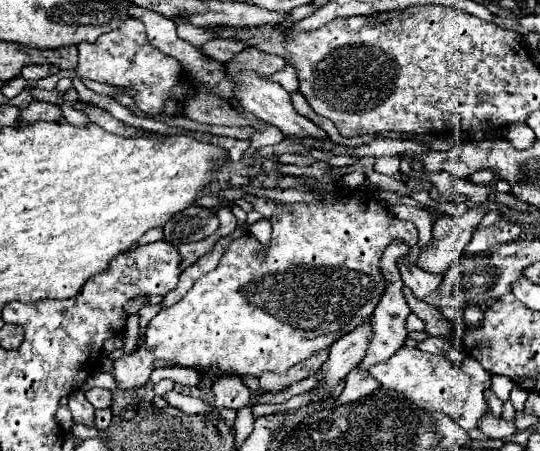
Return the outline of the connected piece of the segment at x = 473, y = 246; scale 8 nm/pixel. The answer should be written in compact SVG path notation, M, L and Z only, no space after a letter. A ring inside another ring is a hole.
M489 212L483 216L479 226L475 228L475 234L473 234L471 242L465 246L463 254L481 254L495 244L519 240L519 234L521 234L519 224L509 222L499 212Z

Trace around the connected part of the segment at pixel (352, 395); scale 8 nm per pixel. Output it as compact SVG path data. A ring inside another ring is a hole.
M355 366L347 378L345 378L345 390L343 394L337 398L339 404L349 404L353 400L359 400L363 396L369 396L371 392L375 392L379 388L379 382L367 372L361 370L359 366Z

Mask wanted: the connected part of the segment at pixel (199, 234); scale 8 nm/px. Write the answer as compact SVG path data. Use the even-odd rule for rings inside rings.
M189 206L183 212L177 212L165 226L165 240L179 246L187 242L197 242L211 236L219 226L215 212L203 206Z

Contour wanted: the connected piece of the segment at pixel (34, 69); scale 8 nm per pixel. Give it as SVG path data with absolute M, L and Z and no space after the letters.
M35 64L35 66L25 66L21 76L29 82L35 82L35 80L41 80L41 78L47 78L47 76L53 76L57 74L59 68L55 68L53 64Z

